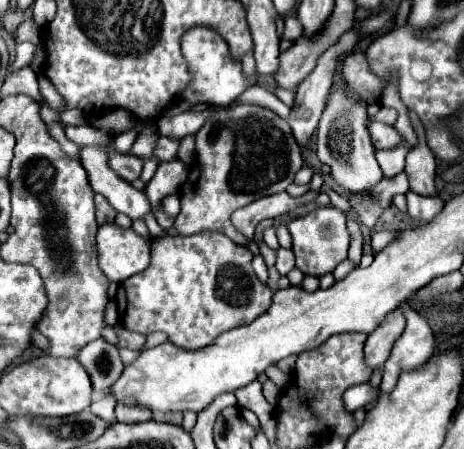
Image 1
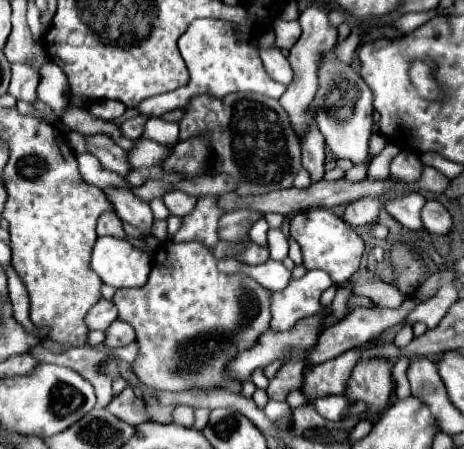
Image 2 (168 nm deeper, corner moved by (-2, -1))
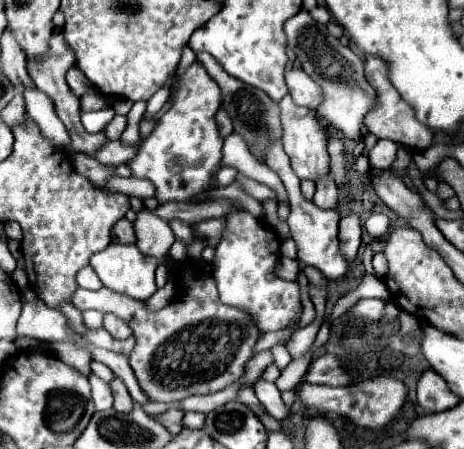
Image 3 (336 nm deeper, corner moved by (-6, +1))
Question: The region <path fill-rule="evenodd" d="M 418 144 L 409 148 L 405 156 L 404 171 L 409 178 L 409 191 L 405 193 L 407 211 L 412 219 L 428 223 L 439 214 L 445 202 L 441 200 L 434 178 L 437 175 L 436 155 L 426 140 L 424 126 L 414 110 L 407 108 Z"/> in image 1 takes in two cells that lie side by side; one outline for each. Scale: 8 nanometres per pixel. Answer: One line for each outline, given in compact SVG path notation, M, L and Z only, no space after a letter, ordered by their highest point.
M407 108L412 128L416 132L418 144L409 148L405 156L404 171L409 178L409 190L420 196L440 197L434 178L437 175L436 155L432 153L426 140L424 126L414 110Z
M413 190L405 193L407 211L412 219L421 223L428 223L439 214L445 202L440 197L420 196Z

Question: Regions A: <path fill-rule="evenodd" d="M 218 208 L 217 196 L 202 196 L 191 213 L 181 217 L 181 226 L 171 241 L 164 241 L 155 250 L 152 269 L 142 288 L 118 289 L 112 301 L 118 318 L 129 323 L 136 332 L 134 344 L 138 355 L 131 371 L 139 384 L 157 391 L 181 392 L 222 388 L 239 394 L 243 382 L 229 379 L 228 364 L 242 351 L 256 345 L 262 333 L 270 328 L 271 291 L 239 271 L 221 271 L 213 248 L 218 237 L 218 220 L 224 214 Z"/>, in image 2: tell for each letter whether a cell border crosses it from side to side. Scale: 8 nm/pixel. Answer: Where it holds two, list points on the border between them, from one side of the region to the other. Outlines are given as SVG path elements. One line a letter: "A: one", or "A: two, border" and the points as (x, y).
A: two, border (171, 241), (183, 242), (193, 240), (212, 248)

